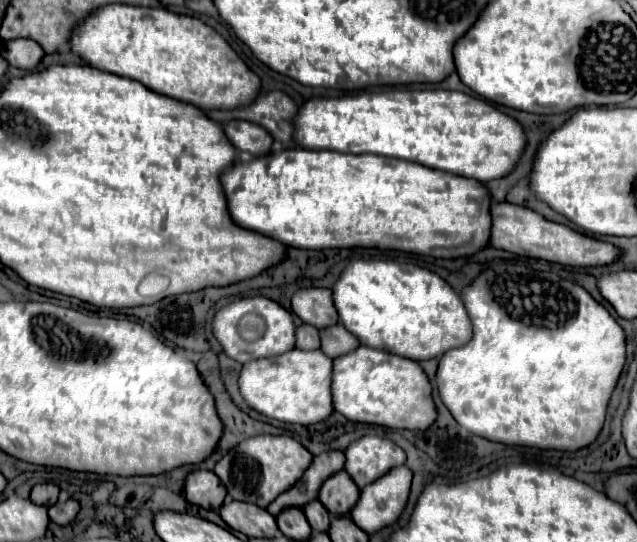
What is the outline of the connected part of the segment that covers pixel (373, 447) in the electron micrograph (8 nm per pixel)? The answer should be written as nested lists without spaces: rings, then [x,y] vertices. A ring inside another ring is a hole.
[[[364,436],[352,442],[346,450],[346,472],[360,490],[388,474],[392,468],[404,464],[404,450],[394,442],[378,436]]]

